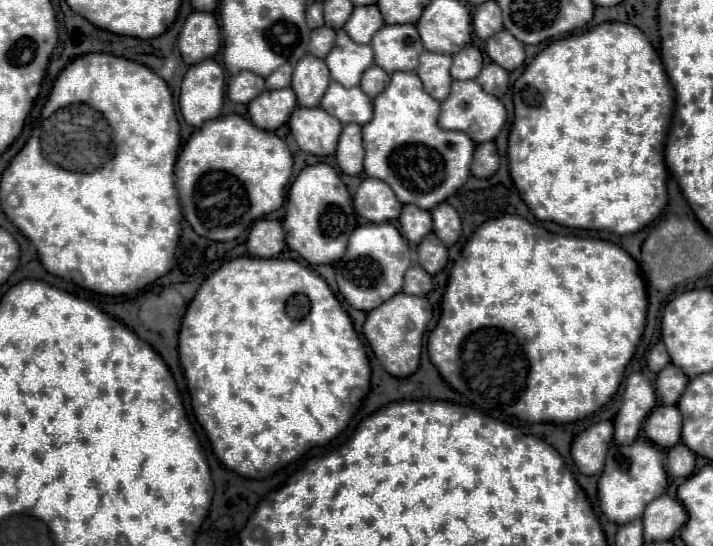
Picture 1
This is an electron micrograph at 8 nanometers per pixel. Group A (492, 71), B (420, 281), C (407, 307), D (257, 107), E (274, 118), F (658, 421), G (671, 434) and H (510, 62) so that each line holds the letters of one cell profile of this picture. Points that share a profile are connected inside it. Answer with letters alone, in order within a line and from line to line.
A
B
C
D E
F G
H

